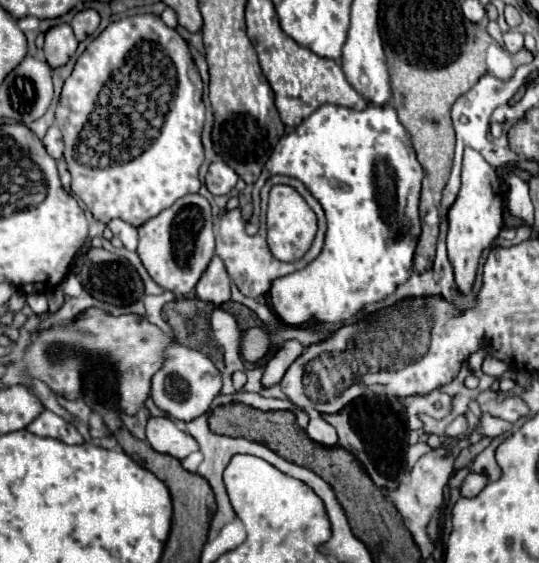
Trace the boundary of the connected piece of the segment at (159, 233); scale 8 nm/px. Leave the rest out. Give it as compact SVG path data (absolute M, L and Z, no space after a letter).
M184 195L172 207L152 217L140 229L138 255L150 277L176 297L186 297L194 291L210 259L214 257L214 223L208 199L202 195Z

